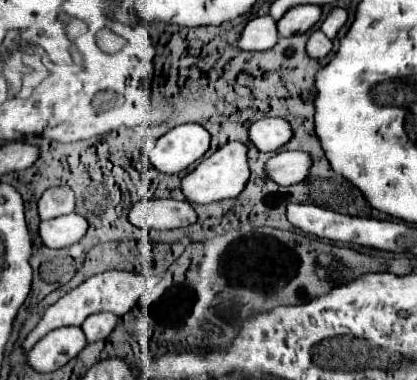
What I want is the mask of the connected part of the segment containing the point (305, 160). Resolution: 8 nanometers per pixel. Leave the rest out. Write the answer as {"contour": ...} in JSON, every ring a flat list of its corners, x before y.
{"contour":[[279,151,267,161,267,175,279,185,295,185,309,173,311,157,303,151]]}

